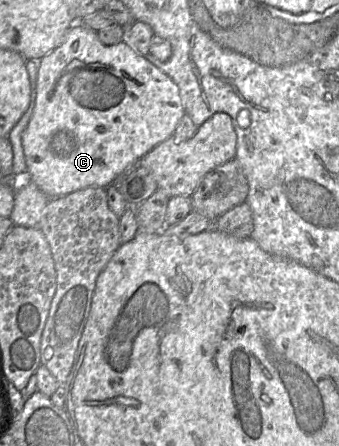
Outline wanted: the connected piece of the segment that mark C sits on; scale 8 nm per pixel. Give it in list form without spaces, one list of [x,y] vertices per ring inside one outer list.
[[[75,22],[63,42],[40,59],[35,106],[22,135],[27,177],[50,199],[87,187],[106,189],[154,147],[169,139],[185,114],[177,85],[124,41],[104,45],[97,32]]]

